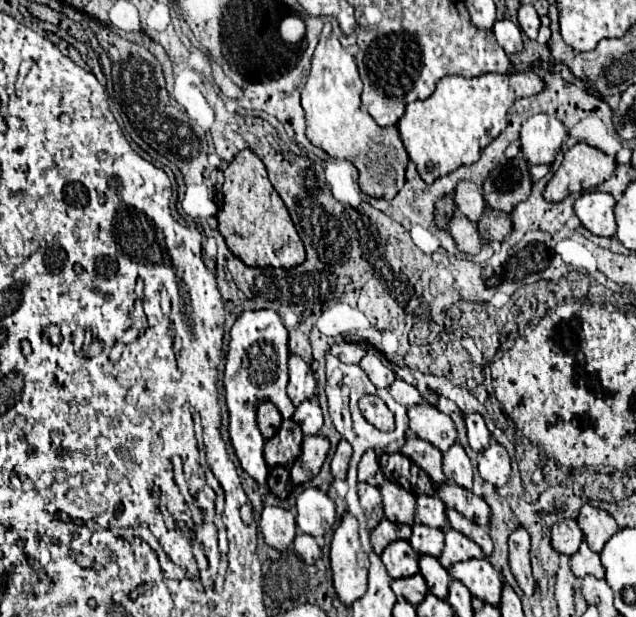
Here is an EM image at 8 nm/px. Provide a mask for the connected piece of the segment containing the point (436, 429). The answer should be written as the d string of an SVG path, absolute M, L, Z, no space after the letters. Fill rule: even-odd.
M422 403L408 409L410 429L424 441L432 443L440 451L448 451L456 443L456 425L454 421L438 411L434 405Z

